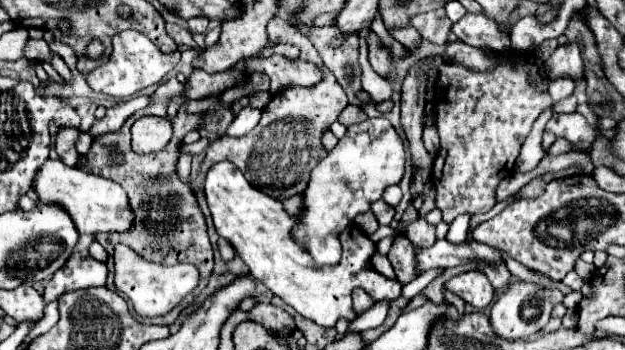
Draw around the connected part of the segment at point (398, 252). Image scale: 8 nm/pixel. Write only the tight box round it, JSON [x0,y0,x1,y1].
[390,234,418,284]

